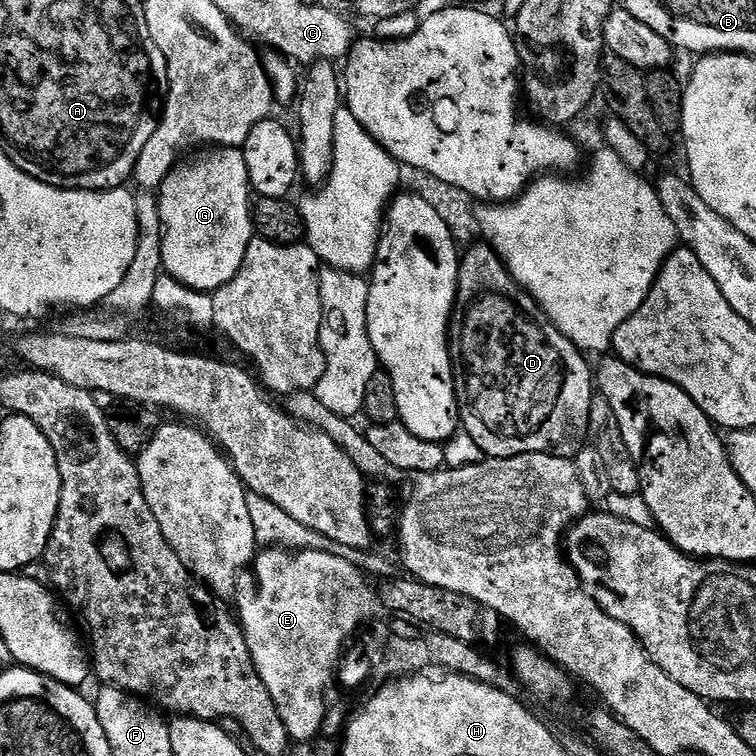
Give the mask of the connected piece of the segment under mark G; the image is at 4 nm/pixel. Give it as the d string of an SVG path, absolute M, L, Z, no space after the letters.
M208 146L192 155L181 159L158 189L160 221L164 227L160 235L163 271L177 283L196 292L215 294L222 286L226 286L226 282L236 277L254 238L246 158L240 148L223 146Z

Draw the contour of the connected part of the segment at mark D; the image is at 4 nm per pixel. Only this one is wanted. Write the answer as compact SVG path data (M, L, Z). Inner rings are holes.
M479 242L473 246L469 252L465 251L460 257L460 269L458 270L458 290L456 291L456 306L454 309L454 319L450 325L450 336L456 344L460 347L460 356L458 352L458 364L464 368L468 368L468 389L463 389L462 399L459 401L460 405L460 424L462 425L463 431L467 433L470 438L474 438L474 442L478 444L481 450L484 452L485 457L494 460L505 460L511 456L521 456L522 454L530 454L531 452L545 452L551 456L566 456L569 458L575 457L582 448L585 447L586 441L584 439L588 436L588 431L590 431L590 425L582 418L568 418L566 414L554 414L554 398L558 396L564 396L566 392L566 382L568 378L582 378L580 374L574 374L570 372L570 368L564 368L562 370L562 360L560 360L560 350L554 348L552 340L548 340L550 336L538 336L536 328L534 326L528 326L516 312L514 308L504 300L506 298L506 292L502 292L504 296L490 296L488 290L484 290L484 282L488 280L490 284L488 286L520 286L520 283L514 279L514 277L508 273L508 269L505 268L504 263L501 262L500 256L495 252L492 247L487 244L487 242Z

